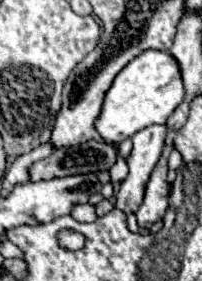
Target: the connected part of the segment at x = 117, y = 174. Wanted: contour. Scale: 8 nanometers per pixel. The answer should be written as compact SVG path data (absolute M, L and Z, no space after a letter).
M117 153L117 163L113 165L111 179L113 179L113 183L115 183L115 181L123 181L125 175L127 175L127 163L125 163L125 159L121 157L121 153Z

